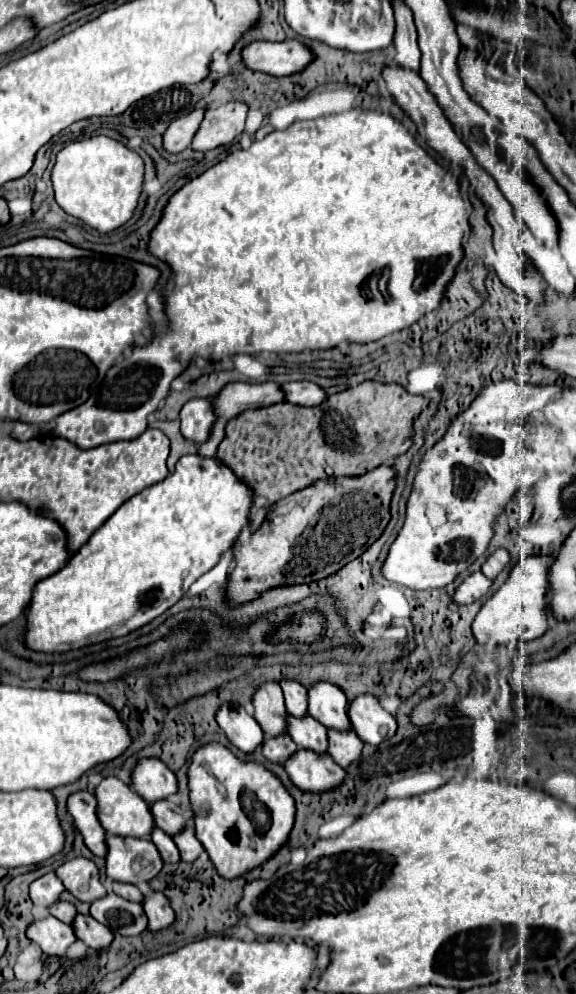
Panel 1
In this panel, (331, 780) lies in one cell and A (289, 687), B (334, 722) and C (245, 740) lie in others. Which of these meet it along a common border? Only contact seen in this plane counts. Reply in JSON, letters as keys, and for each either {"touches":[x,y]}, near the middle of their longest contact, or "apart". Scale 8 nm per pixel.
{"A":"apart","B":"apart","C":"apart"}

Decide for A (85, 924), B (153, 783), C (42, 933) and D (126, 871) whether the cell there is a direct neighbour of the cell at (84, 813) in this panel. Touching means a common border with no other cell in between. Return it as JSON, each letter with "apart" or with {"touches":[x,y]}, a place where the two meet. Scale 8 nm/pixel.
{"A":"apart","B":"apart","C":"apart","D":{"touches":[107,847]}}

